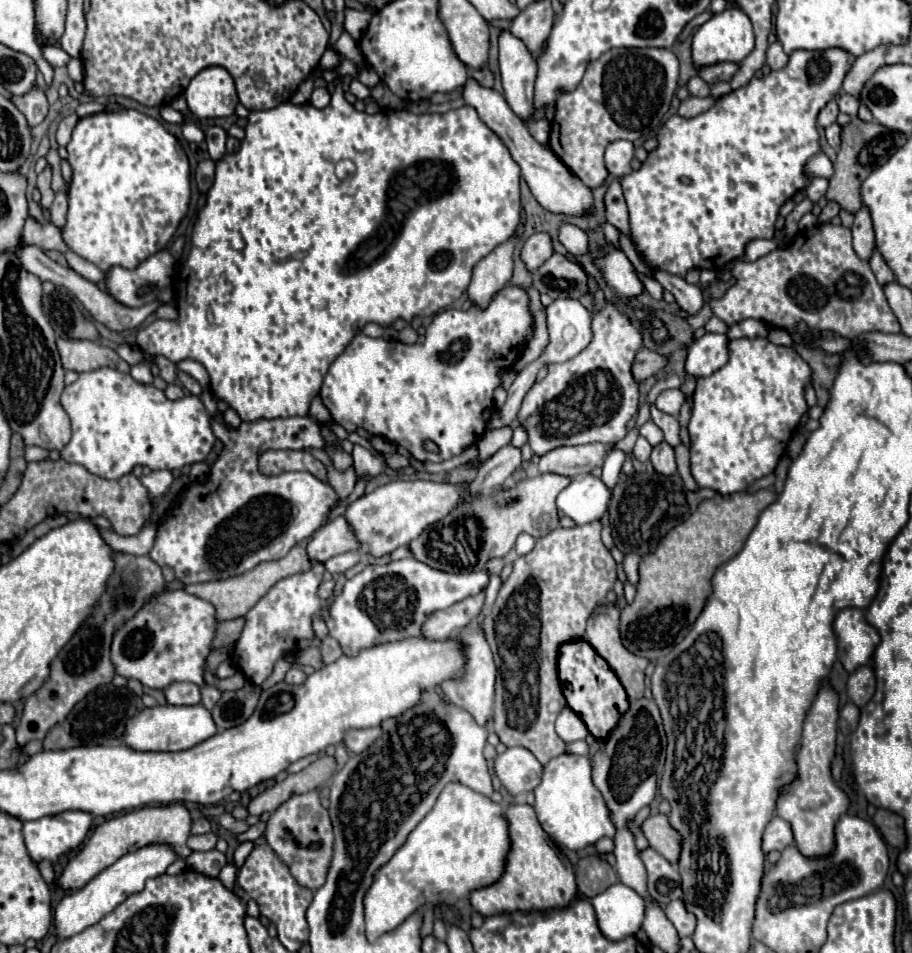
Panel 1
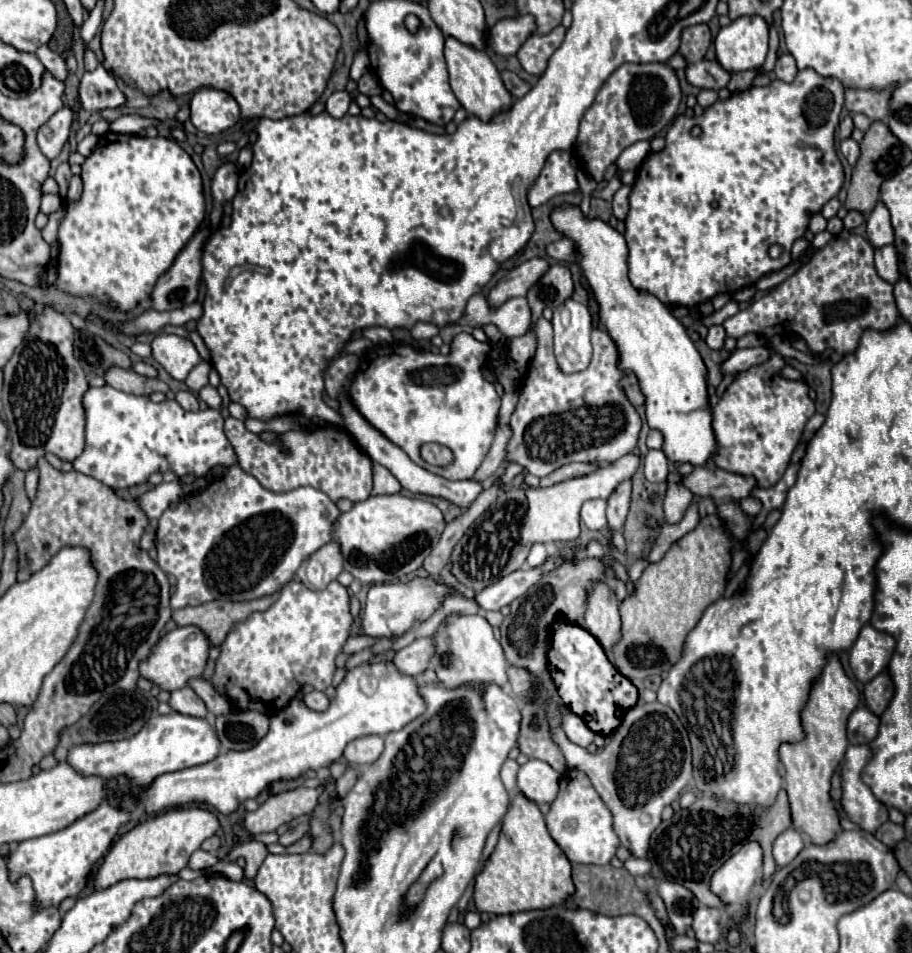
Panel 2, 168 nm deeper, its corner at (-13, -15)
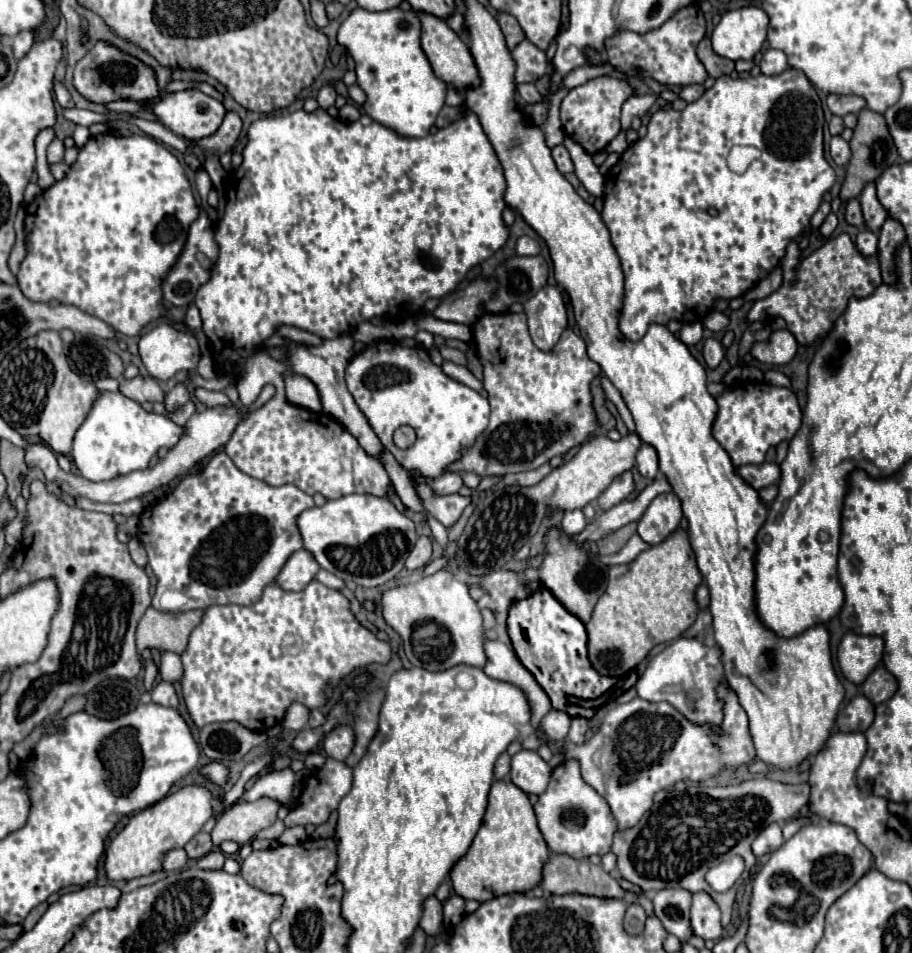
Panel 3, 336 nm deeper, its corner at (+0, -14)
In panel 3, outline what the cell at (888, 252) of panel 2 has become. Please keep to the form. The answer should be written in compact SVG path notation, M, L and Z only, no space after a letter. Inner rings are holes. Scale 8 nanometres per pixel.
M862 230L856 238L856 246L860 250L862 256L876 256L878 254L878 234L870 232L870 230Z

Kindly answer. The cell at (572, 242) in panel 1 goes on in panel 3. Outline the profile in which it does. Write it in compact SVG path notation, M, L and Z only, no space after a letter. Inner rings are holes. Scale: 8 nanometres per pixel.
M522 236L516 246L518 246L516 248L518 256L538 256L540 254L540 244L534 238L528 238L528 236Z

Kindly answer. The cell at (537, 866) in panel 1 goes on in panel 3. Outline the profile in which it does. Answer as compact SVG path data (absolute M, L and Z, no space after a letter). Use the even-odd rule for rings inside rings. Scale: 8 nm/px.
M494 782L482 826L466 852L450 870L454 892L464 900L488 902L504 894L524 894L542 882L542 868L550 850L538 830L528 796L512 782Z

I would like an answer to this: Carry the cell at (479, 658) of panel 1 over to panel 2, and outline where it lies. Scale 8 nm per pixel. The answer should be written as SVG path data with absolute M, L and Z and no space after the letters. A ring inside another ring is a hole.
M451 613L441 621L431 639L435 645L435 653L429 661L429 667L433 667L445 687L459 687L465 683L479 687L487 683L497 683L499 687L507 685L507 661L503 649L493 635L493 627L483 615Z

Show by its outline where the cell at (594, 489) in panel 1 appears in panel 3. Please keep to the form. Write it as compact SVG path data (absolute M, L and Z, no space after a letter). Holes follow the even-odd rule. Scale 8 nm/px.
M566 510L564 512L564 520L562 520L562 528L566 534L578 534L584 530L586 526L586 516L582 510Z

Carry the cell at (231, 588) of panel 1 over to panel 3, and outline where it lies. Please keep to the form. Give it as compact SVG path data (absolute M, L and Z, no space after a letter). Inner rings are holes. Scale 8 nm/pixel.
M148 608L136 630L138 650L158 648L174 654L184 654L192 630L202 622L204 610L188 612L158 612Z

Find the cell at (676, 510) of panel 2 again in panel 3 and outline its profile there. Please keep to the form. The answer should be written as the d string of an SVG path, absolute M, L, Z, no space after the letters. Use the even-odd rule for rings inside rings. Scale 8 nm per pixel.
M674 492L660 494L652 500L644 516L638 520L638 536L646 544L662 542L670 532L676 530L682 518L680 500Z

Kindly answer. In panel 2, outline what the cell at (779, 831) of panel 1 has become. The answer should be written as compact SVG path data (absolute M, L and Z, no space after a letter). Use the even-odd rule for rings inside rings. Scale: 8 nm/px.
M789 827L787 831L783 831L783 833L773 841L773 859L775 859L775 863L777 863L779 867L783 867L783 865L791 863L791 861L799 855L799 851L801 851L803 847L805 847L805 845L803 845L801 833L799 833L797 829Z

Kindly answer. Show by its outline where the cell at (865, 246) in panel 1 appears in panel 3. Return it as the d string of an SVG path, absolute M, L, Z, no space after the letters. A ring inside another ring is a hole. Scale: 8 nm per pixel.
M870 182L862 190L862 194L860 194L860 206L862 206L866 228L872 230L872 232L878 232L880 226L886 222L888 214L886 214L886 210L880 206L880 202L876 198L876 186L874 186L874 182Z

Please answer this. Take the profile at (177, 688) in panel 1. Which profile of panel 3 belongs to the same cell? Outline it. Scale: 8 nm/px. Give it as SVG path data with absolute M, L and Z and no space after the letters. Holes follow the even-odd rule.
M170 682L156 684L150 694L152 694L152 702L156 702L160 706L168 706L168 708L178 708L180 706L178 694L176 694L176 690L174 690L174 686Z

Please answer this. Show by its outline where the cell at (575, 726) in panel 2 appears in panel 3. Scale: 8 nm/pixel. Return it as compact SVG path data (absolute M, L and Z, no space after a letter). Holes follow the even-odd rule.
M550 710L544 720L542 720L542 730L548 738L552 740L564 740L568 736L568 730L570 730L570 722L572 718L568 718L568 714L560 712L560 710Z

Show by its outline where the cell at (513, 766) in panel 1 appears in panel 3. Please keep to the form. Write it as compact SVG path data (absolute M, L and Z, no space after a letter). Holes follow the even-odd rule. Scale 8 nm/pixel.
M520 750L512 756L510 780L526 794L540 796L550 780L552 768L532 750Z

